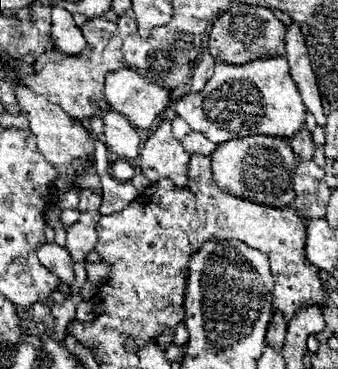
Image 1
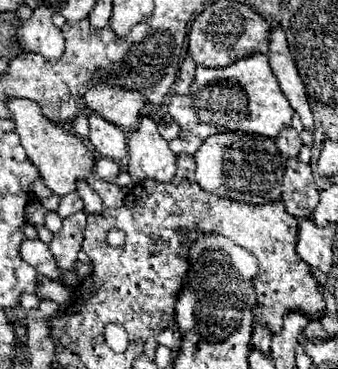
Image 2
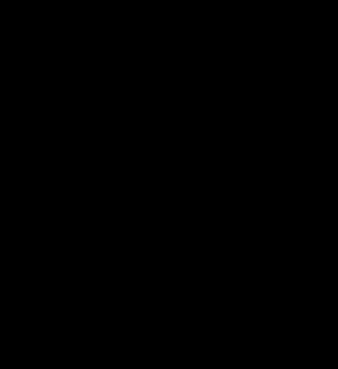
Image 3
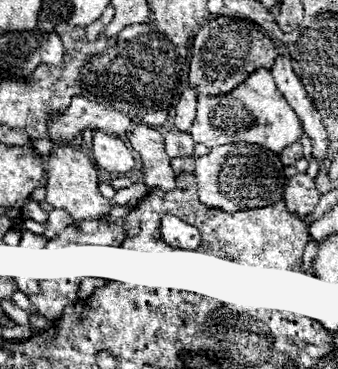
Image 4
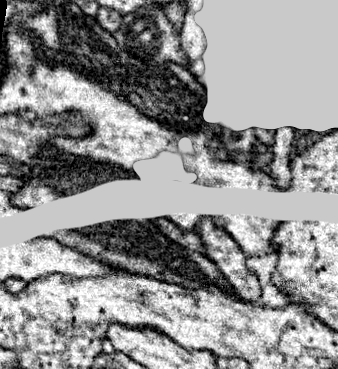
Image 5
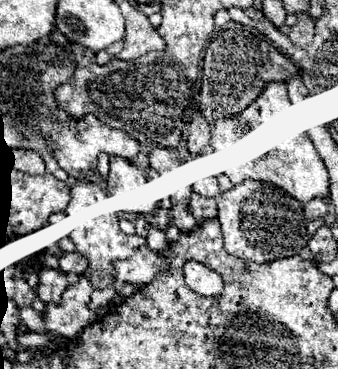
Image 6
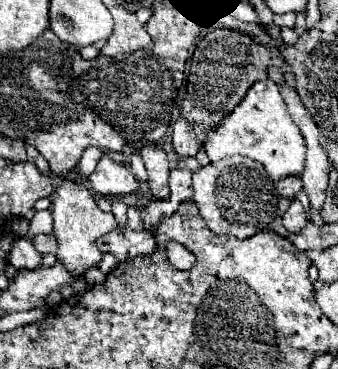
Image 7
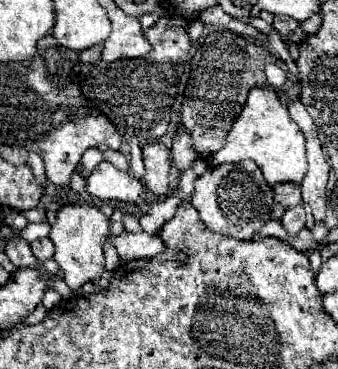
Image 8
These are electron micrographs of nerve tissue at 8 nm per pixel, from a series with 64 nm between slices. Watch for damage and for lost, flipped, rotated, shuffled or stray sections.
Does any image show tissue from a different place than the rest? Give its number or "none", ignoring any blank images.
5

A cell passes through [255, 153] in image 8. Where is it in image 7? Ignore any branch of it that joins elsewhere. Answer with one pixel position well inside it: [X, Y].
[260, 128]

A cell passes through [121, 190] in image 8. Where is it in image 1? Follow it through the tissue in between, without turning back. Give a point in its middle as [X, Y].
[119, 134]

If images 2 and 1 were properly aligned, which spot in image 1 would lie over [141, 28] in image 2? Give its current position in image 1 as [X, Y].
[160, 31]

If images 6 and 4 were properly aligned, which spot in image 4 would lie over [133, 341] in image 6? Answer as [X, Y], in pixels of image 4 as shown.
[108, 326]

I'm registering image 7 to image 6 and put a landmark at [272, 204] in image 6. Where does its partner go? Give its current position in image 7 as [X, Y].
[247, 175]

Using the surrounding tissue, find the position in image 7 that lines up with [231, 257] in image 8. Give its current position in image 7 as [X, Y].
[231, 257]

